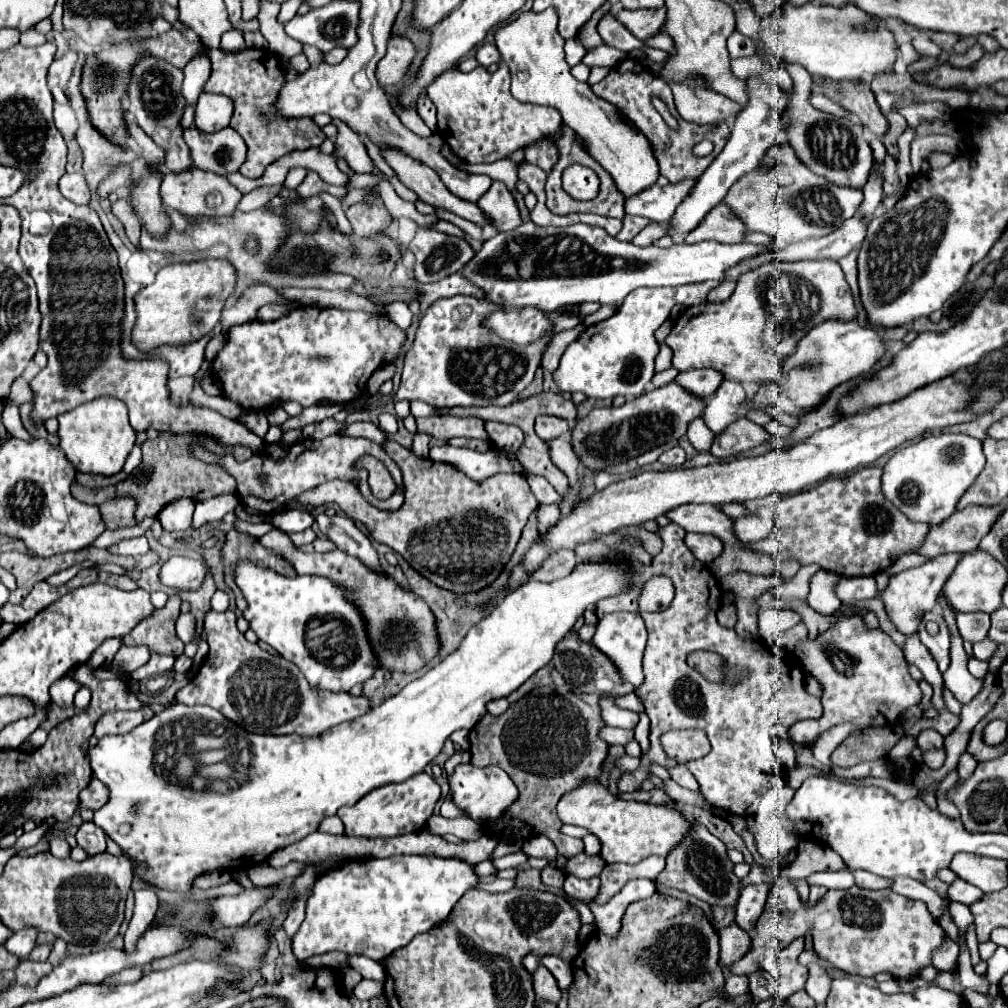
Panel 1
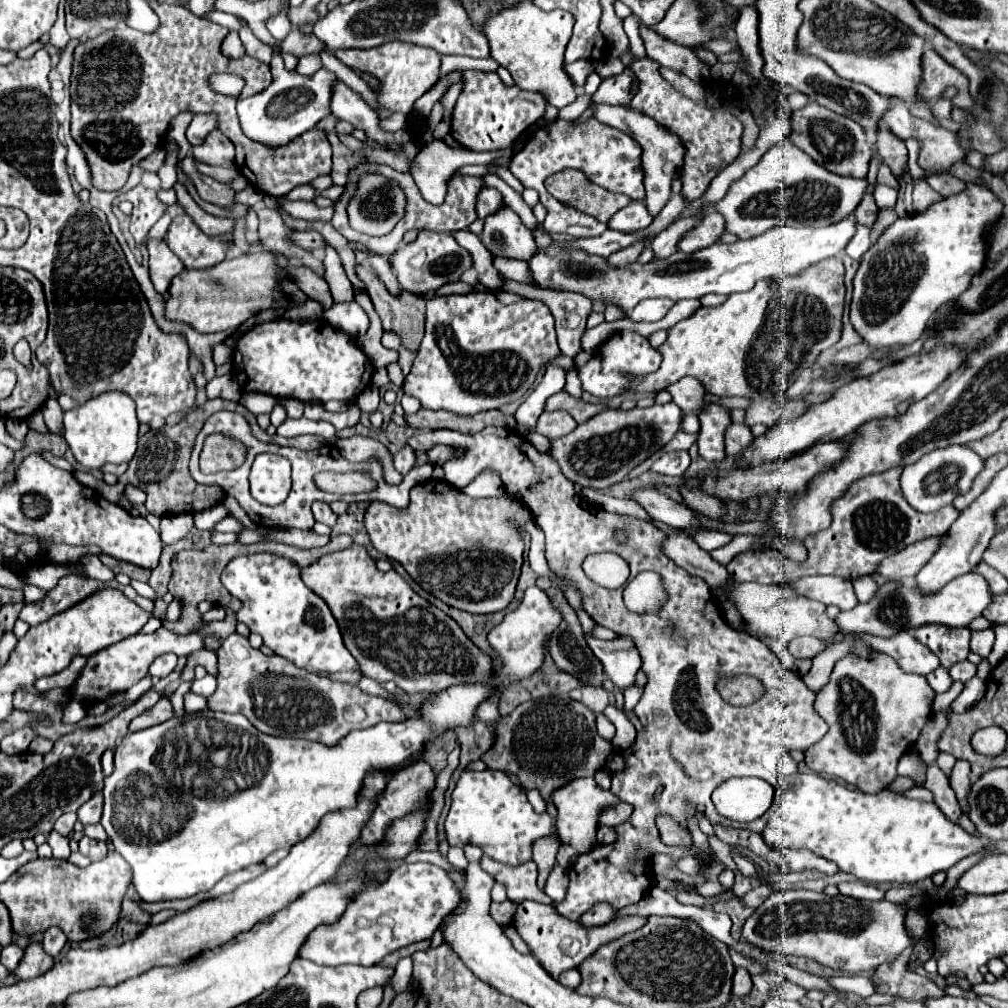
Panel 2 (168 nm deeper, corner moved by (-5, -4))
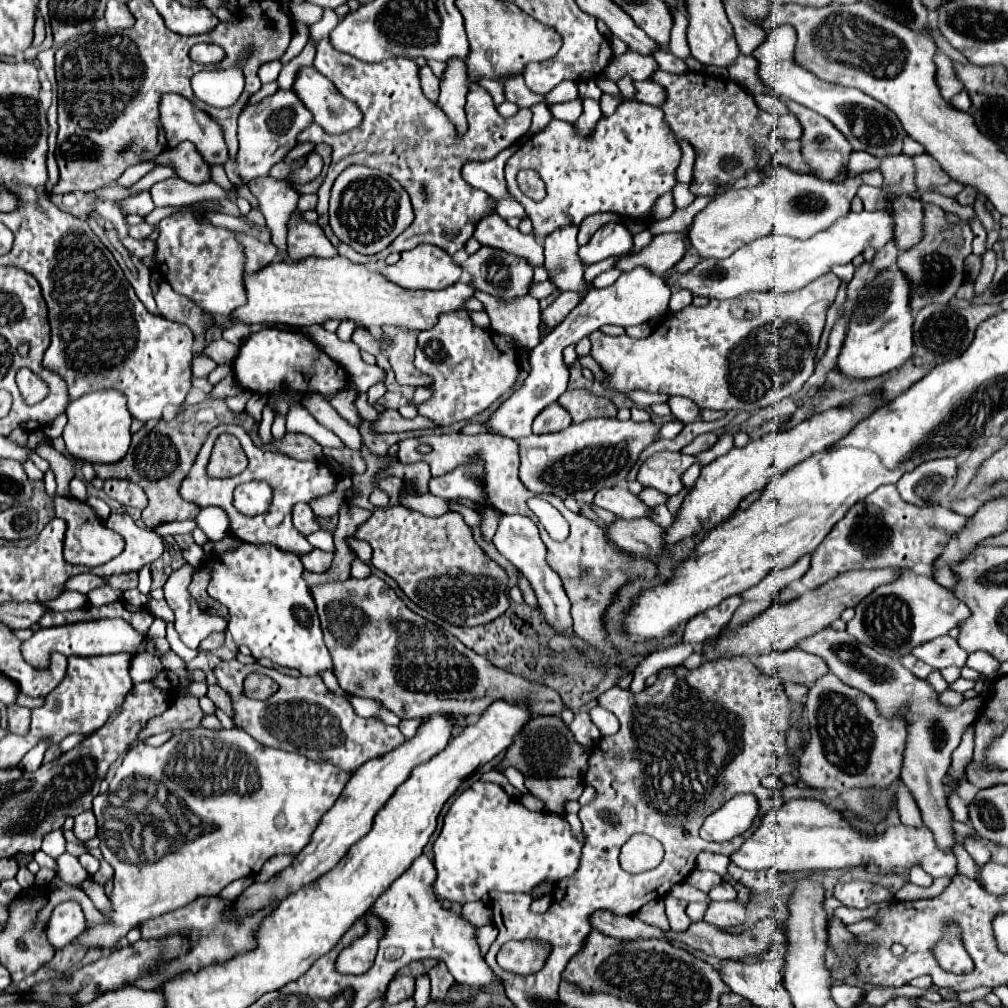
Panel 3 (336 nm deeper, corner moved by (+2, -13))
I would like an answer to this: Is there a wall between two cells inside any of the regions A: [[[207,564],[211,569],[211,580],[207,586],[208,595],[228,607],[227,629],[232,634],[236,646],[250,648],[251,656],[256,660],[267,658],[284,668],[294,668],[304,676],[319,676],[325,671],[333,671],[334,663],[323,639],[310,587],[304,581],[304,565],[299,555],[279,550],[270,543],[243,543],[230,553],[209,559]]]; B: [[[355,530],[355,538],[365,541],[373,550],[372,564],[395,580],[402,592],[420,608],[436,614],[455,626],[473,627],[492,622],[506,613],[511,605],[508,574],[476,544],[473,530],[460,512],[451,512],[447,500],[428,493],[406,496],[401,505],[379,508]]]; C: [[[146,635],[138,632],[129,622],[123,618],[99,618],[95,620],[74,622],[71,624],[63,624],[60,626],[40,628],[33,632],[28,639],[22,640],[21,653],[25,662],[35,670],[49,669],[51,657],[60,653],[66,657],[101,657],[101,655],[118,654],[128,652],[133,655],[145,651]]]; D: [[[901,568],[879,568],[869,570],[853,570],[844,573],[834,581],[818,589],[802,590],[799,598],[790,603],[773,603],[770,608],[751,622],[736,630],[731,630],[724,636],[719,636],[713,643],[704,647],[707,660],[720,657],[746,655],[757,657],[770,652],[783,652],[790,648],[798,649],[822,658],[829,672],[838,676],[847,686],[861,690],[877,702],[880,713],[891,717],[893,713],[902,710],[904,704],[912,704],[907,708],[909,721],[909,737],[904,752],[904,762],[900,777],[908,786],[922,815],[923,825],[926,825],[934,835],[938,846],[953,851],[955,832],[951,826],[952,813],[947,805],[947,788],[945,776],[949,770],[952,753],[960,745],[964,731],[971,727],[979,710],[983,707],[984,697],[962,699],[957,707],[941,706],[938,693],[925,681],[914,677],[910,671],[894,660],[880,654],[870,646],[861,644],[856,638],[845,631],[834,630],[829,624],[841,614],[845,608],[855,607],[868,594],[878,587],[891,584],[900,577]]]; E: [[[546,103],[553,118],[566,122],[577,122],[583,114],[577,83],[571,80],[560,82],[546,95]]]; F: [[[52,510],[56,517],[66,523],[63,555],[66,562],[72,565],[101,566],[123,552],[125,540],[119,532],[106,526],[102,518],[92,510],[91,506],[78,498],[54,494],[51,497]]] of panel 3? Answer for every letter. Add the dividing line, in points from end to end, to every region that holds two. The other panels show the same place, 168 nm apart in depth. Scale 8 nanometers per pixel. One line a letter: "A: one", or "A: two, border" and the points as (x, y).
A: one
B: two, border (401, 505), (409, 506), (430, 516), (436, 516), (448, 511)
C: one
D: two, border (828, 624), (826, 627), (803, 637), (796, 644), (797, 646)
E: two, border (578, 99), (563, 101), (548, 104)
F: one

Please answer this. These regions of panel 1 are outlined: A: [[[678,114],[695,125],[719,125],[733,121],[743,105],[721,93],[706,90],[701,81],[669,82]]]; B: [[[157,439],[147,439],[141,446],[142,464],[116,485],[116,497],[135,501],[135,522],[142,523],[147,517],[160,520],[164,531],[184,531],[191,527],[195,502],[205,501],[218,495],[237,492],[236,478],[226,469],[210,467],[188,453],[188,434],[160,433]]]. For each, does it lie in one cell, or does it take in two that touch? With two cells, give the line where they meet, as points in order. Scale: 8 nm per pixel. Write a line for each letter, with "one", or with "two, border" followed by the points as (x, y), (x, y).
A: one
B: two, border (194, 502), (180, 497), (167, 503), (157, 515)

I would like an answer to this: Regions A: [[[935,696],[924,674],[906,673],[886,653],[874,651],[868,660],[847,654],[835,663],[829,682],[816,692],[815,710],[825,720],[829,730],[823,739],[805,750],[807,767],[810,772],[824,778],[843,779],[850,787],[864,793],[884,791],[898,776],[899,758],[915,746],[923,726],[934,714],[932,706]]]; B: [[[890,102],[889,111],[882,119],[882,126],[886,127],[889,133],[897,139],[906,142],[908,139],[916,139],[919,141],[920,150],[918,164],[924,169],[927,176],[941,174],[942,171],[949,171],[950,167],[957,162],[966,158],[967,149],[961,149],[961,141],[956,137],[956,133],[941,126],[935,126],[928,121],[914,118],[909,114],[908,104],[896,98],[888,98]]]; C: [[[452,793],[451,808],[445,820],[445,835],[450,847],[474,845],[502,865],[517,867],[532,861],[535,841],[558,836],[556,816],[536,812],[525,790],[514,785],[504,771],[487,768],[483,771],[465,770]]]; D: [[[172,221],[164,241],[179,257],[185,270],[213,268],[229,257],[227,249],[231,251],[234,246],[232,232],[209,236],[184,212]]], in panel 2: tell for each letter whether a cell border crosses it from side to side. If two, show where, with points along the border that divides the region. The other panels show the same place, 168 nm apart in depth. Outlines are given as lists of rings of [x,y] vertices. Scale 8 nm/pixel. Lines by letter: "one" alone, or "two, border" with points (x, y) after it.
A: one
B: one
C: one
D: one

